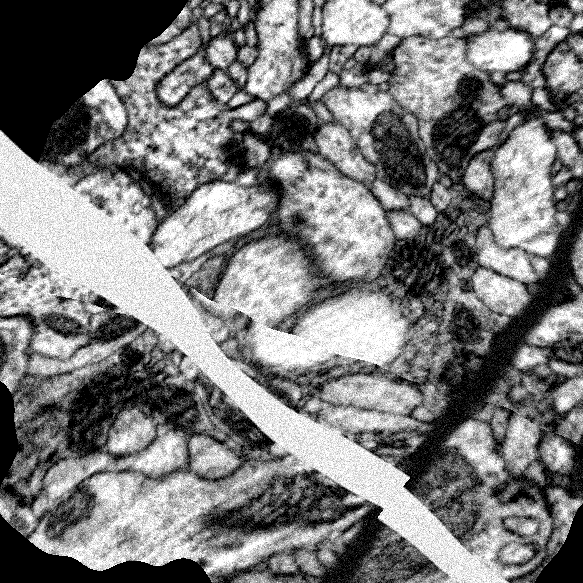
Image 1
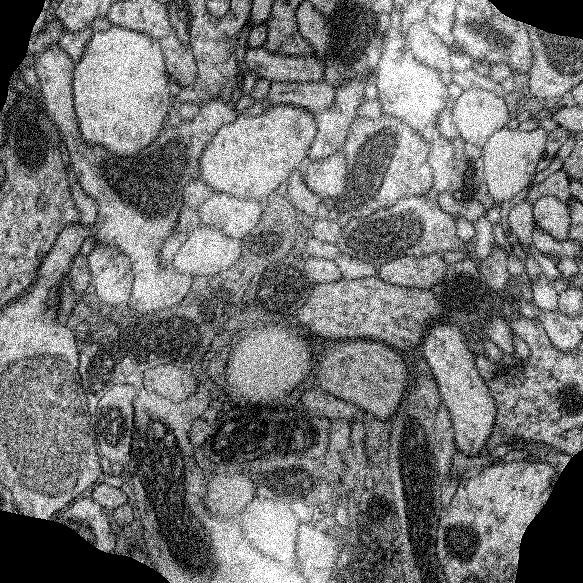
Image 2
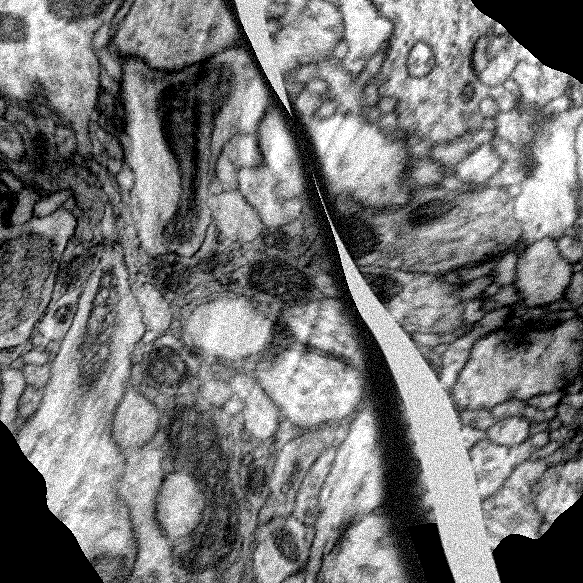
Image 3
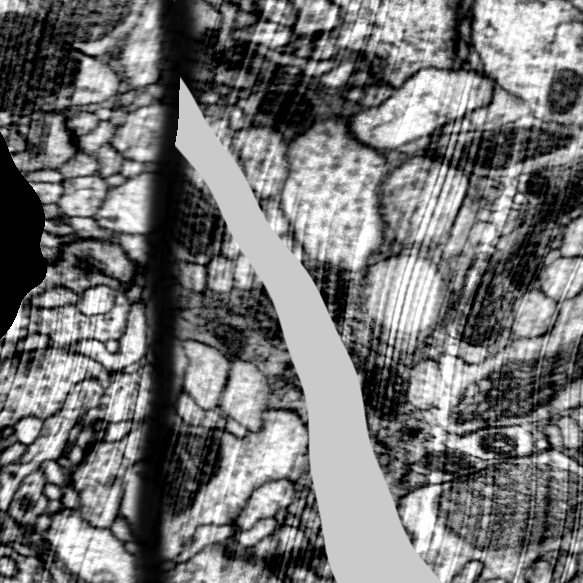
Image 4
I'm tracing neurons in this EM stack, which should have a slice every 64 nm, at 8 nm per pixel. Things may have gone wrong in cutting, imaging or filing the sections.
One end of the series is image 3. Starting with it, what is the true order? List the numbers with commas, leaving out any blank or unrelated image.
3, 1, 4, 2

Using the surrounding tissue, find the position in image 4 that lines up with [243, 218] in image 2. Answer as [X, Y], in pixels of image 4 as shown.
[210, 366]

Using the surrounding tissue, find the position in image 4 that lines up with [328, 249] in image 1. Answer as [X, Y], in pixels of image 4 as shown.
[366, 210]

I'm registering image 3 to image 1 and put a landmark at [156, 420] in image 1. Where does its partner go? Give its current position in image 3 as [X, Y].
[179, 468]

